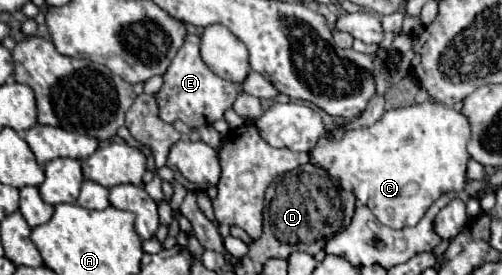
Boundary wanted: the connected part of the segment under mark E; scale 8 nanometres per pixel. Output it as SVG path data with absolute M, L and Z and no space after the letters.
M186 35L184 45L178 49L176 57L164 73L164 85L158 91L156 99L160 105L160 115L166 123L174 123L180 119L188 125L196 125L194 129L198 129L202 125L214 123L216 119L222 119L224 111L232 107L236 95L240 93L238 87L238 83L214 75L200 57L200 37Z

